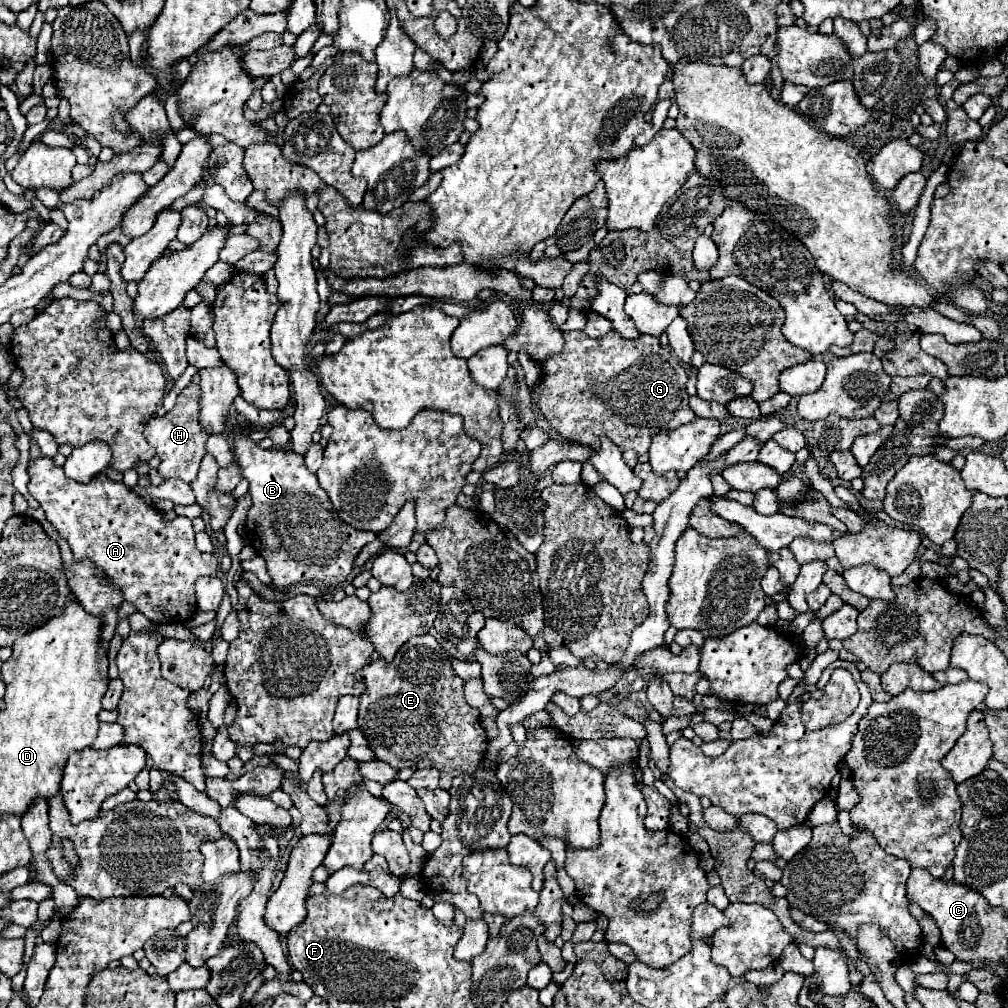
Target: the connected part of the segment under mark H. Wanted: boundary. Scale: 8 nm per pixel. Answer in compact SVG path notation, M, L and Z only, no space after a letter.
M190 383L180 395L176 405L164 417L152 417L144 429L146 441L156 449L156 457L160 459L158 473L164 481L182 479L184 483L192 483L196 479L202 457L206 455L206 439L208 433L200 427L200 387Z

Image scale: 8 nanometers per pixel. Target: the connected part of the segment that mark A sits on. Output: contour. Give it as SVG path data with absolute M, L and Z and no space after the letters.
M48 457L30 463L28 473L32 497L70 545L76 561L92 561L96 569L104 571L104 579L120 589L124 601L132 603L152 623L178 623L182 619L184 625L196 615L194 583L202 575L218 575L218 559L196 549L188 517L164 523L162 513L146 505L124 483L108 479L106 473L98 473L90 483L72 481Z

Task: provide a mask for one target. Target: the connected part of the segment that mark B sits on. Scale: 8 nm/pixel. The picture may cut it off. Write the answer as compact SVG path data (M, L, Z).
M236 437L234 439L234 455L242 469L242 475L250 483L250 497L252 507L246 517L246 539L256 549L260 557L264 557L268 565L268 573L272 577L272 585L278 589L288 589L298 583L322 583L326 589L342 587L354 567L354 559L358 551L376 539L376 533L366 533L352 529L344 521L340 521L336 509L332 507L326 491L318 485L318 479L314 473L310 473L304 465L304 459L296 453L290 453L286 449L262 449L258 443L250 441L248 437Z

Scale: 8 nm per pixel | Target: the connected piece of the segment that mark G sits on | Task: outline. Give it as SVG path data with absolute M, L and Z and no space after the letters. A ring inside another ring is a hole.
M570 331L564 333L564 341L566 345L560 355L540 363L542 371L548 375L542 381L540 409L548 419L548 423L562 437L596 451L600 447L600 435L606 435L620 451L632 449L638 455L644 455L648 453L652 435L694 421L696 415L688 405L688 393L686 393L688 373L682 367L682 361L672 353L672 349L662 347L656 337L640 335L638 339L628 341L614 331L606 337L592 339L582 331Z

